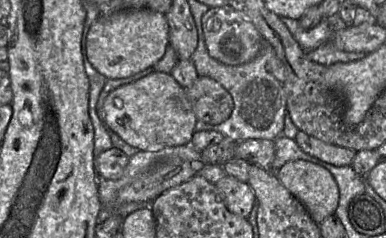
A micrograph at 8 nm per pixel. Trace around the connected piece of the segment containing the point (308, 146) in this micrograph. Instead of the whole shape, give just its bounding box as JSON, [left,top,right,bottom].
[294,131,357,166]

